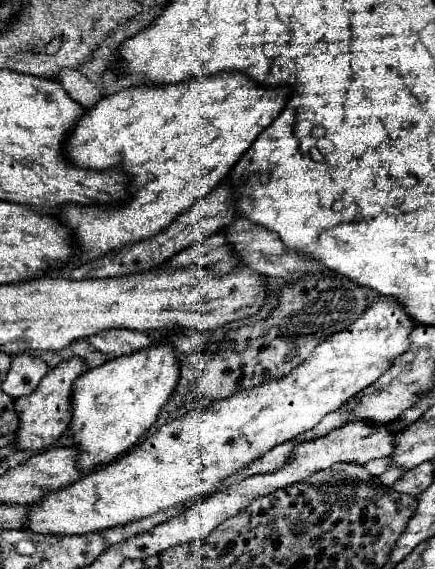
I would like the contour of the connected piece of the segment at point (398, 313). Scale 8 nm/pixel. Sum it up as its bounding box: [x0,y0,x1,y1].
[27,295,415,535]

